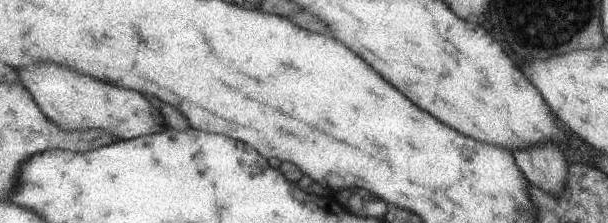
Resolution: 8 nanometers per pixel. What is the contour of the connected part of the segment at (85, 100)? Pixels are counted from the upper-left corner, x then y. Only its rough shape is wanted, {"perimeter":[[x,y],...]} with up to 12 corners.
{"perimeter":[[46,62],[20,84],[64,130],[118,141],[158,134],[134,90]]}

